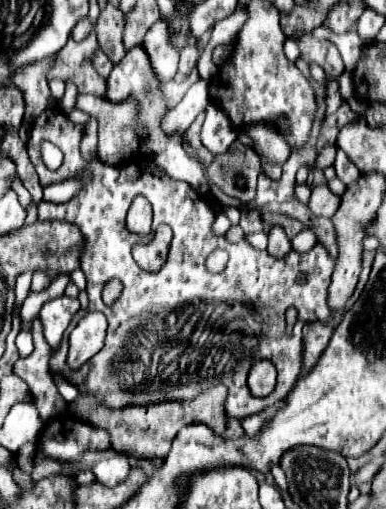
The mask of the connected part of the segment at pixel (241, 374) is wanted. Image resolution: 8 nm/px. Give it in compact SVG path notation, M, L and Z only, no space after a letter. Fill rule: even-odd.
M46 110L44 114L40 114L34 124L32 124L32 130L30 130L30 140L28 140L28 154L30 154L30 160L32 164L36 166L36 172L40 176L40 182L42 184L54 184L54 182L62 182L66 178L72 178L76 176L80 170L88 168L92 170L92 180L86 184L84 190L80 190L72 202L66 202L66 204L38 204L38 216L40 220L66 220L66 222L72 222L76 224L82 234L86 236L86 244L84 244L84 250L82 250L82 264L80 268L84 270L86 274L86 280L88 280L88 286L86 286L86 292L90 296L90 308L100 308L106 318L108 318L108 332L106 332L106 342L104 342L104 348L92 356L84 366L80 366L78 370L72 370L68 364L66 364L66 354L68 354L68 332L64 334L64 340L62 340L62 346L58 348L56 354L52 354L50 358L50 370L52 372L60 372L62 368L66 370L66 374L70 374L70 382L78 386L78 390L90 390L90 392L100 392L102 400L106 406L110 408L122 408L122 406L130 406L130 404L150 404L150 402L164 402L164 400L178 400L178 398L194 398L196 394L204 392L206 390L206 382L214 380L214 382L220 382L224 386L228 386L228 400L226 400L226 412L230 418L238 418L238 420L244 420L252 414L258 414L262 412L264 408L268 406L274 406L274 402L278 398L286 398L288 392L292 390L292 386L296 384L296 380L300 378L302 374L302 350L304 350L304 342L302 340L266 340L270 336L266 334L286 334L284 328L284 312L288 306L294 306L298 312L300 312L300 320L298 324L294 326L294 338L296 334L302 334L302 326L310 320L324 320L324 322L330 322L330 316L332 316L332 310L328 306L328 286L330 286L330 276L334 272L334 258L328 254L328 250L322 246L322 244L316 244L310 252L304 252L304 254L296 254L296 252L290 252L288 256L284 258L274 258L270 256L266 250L258 250L254 246L250 246L246 242L246 238L242 238L238 244L232 244L228 242L224 236L216 236L212 234L210 230L210 224L214 220L214 212L212 208L208 208L208 202L202 194L198 194L192 186L188 186L186 182L178 182L174 178L166 178L166 174L162 174L162 170L158 170L158 166L154 162L148 162L148 160L142 160L142 158L136 158L132 164L128 166L108 166L108 164L102 164L102 162L86 162L82 156L80 156L80 140L82 140L82 126L80 124L72 124L70 120L66 120L66 116L62 112L52 112L52 110ZM40 140L50 140L52 144L56 144L62 154L64 154L64 162L58 170L50 172L42 158L40 158ZM136 194L144 194L150 204L152 204L152 210L154 210L154 220L152 220L152 226L156 224L162 224L166 222L172 232L174 232L174 238L172 238L172 250L168 254L168 260L166 264L162 266L160 272L144 272L136 266L136 262L132 260L132 254L130 254L130 248L132 244L138 242L138 234L130 232L126 228L126 210L130 208L130 202L134 200ZM216 248L224 248L228 254L230 254L230 260L226 264L226 268L218 274L210 274L206 270L206 258L208 254L212 254ZM110 278L120 278L122 284L124 284L124 290L122 290L122 296L110 306L110 310L106 310L106 306L102 306L102 302L98 302L98 296L106 284L106 280ZM196 302L206 302L206 304L222 304L228 308L234 308L236 306L236 312L240 312L238 316L246 316L242 318L242 322L250 326L250 332L248 334L226 334L226 330L214 330L214 328L208 328L206 334L210 336L200 336L200 338L192 338L188 340L186 344L186 352L182 356L178 356L176 360L172 362L164 362L162 358L156 360L150 360L148 364L142 364L142 362L124 362L124 356L128 352L128 344L132 342L132 338L136 338L136 330L140 326L146 326L154 316L160 318L160 314L170 314L174 310L184 310L186 306L190 304L196 304ZM246 308L252 310L250 314L258 314L258 318L254 318L254 322L250 322L250 316L246 314ZM262 358L270 358L278 370L278 384L276 384L276 390L272 394L268 394L266 398L260 398L260 400L254 400L254 396L250 394L248 386L246 386L246 372L248 368L256 362L256 360L262 360Z

